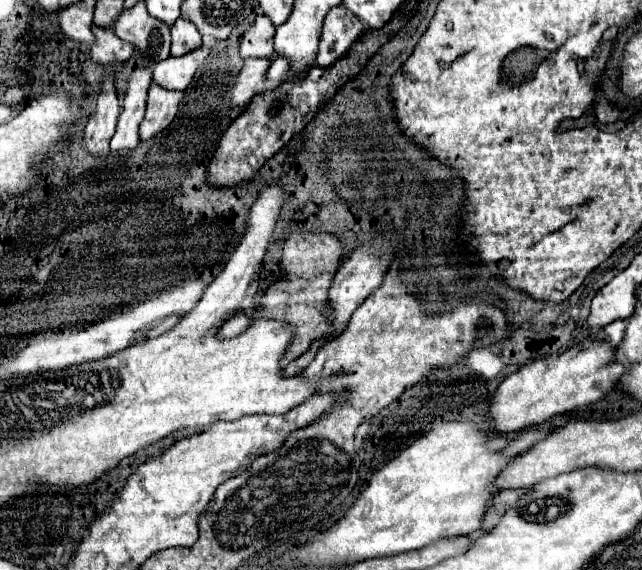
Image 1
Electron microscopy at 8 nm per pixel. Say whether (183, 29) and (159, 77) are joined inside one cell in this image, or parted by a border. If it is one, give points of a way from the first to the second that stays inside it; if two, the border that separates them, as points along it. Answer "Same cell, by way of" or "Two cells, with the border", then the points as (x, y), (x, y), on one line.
Two cells, with the border (171, 55), (175, 57), (184, 56), (184, 54), (188, 54), (188, 52), (192, 52), (192, 50), (196, 50), (196, 48), (199, 48), (202, 45)

